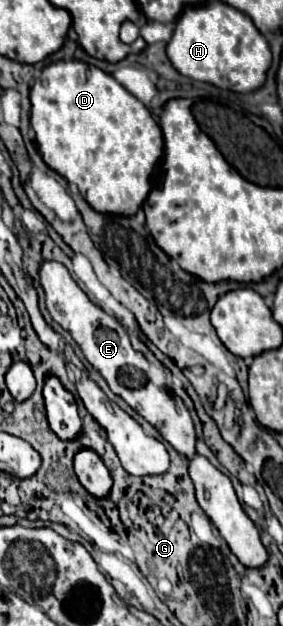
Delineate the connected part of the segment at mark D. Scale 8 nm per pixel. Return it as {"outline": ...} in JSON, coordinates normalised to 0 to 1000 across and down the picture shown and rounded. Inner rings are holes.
{"outline":[[[208,96],[152,109],[110,150],[110,201],[173,268],[265,294],[293,316],[364,342],[477,342],[534,304],[534,278],[576,249],[576,217],[534,179],[392,118],[279,96]]]}

